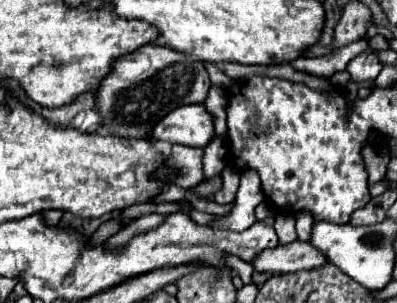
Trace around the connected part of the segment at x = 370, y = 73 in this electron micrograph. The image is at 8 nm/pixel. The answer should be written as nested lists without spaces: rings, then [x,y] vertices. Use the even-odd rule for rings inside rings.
[[[363,51],[361,55],[357,55],[355,59],[349,61],[347,71],[351,73],[353,81],[365,81],[365,79],[375,79],[381,71],[381,61],[375,55],[375,51]]]

